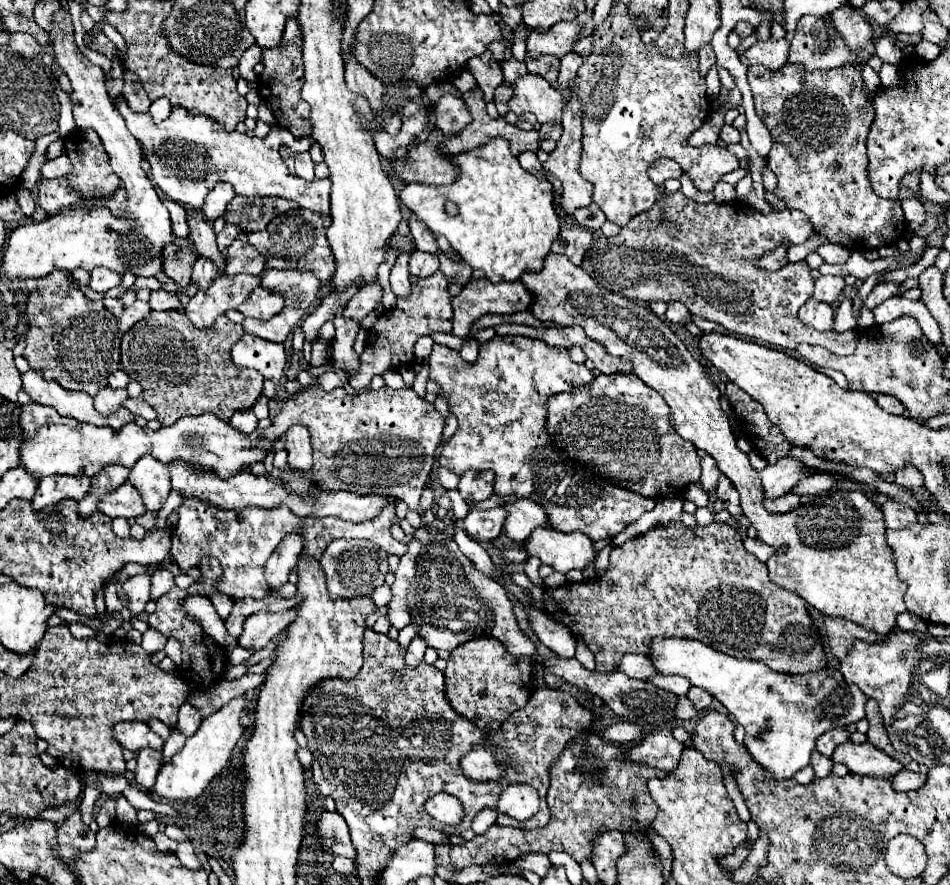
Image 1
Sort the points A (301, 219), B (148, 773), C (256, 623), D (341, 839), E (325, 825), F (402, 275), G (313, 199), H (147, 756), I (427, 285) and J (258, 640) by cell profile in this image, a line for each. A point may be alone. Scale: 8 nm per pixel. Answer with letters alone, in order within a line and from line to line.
A
B H
C J
D E
F
G
I

